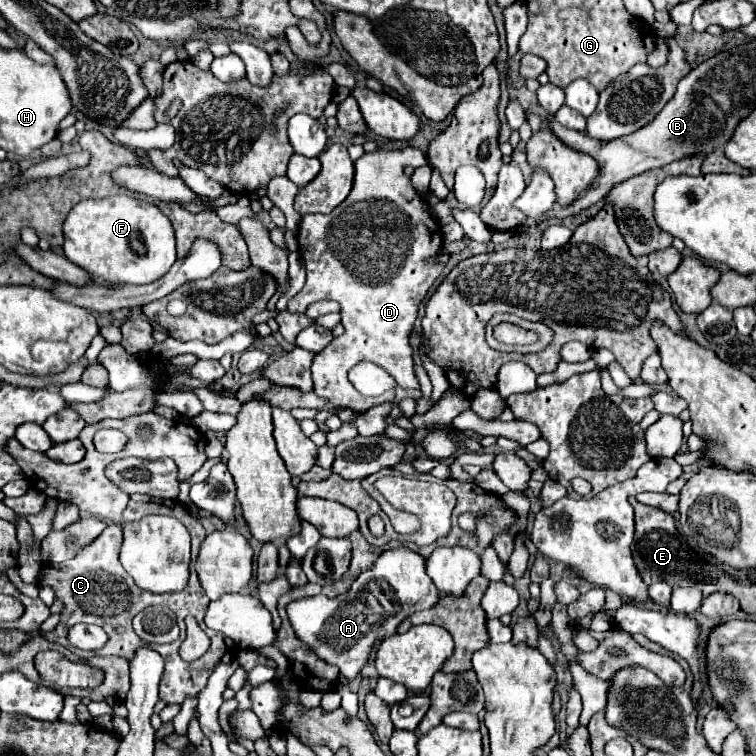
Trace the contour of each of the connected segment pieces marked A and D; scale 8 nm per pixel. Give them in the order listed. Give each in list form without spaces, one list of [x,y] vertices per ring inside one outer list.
[[[394,548],[384,552],[370,570],[362,572],[346,594],[336,598],[312,596],[292,602],[288,616],[296,636],[328,664],[338,666],[350,682],[366,664],[374,644],[396,634],[398,624],[406,616],[432,608],[438,598],[438,588],[426,574],[426,558],[410,548]]]
[[[378,148],[376,152],[368,152],[354,163],[354,188],[350,196],[330,214],[306,214],[300,220],[298,244],[306,266],[306,284],[290,298],[288,312],[306,312],[308,304],[316,300],[336,300],[342,308],[342,338],[332,340],[332,350],[318,352],[312,362],[314,392],[326,398],[330,406],[366,412],[372,406],[394,400],[394,392],[365,398],[356,392],[348,380],[348,370],[362,360],[388,370],[400,388],[420,388],[408,338],[420,302],[444,270],[444,264],[428,264],[426,260],[436,258],[444,242],[436,238],[440,226],[428,204],[412,188],[410,178],[404,174],[404,166],[426,164],[428,158],[420,148]]]

